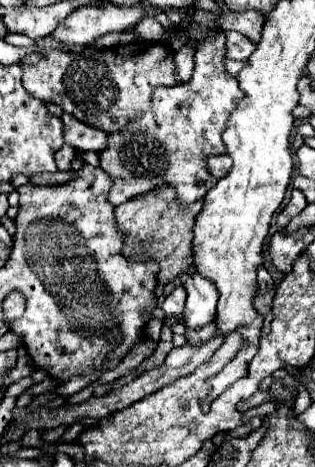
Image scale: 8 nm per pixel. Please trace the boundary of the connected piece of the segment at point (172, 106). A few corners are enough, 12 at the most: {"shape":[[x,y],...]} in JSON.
{"shape":[[217,31],[193,77],[157,87],[99,153],[119,205],[169,183],[181,203],[217,179],[205,155],[243,99]]}

